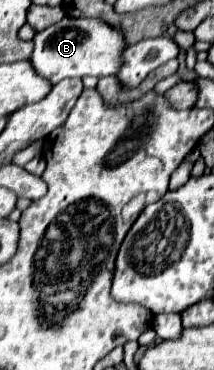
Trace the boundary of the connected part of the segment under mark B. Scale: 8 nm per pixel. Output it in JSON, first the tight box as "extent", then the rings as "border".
{"extent":[32,17,126,85],"border":[[[64,17],[54,27],[48,27],[34,35],[32,39],[34,51],[32,51],[32,67],[34,71],[48,79],[52,85],[66,77],[108,77],[114,75],[120,67],[120,55],[126,47],[122,35],[114,31],[108,23],[102,19],[70,19]]]}

